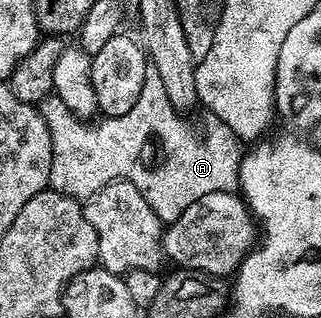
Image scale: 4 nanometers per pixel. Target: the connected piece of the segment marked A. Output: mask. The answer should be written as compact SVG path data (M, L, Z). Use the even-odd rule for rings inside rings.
M149 68L146 83L142 83L138 103L118 118L122 132L128 136L128 141L124 141L124 157L120 157L120 145L112 141L118 131L115 124L92 125L96 123L74 116L70 107L54 95L45 97L38 108L50 131L52 144L49 186L81 203L111 181L121 181L120 173L128 173L128 181L142 191L146 203L154 207L161 223L171 223L190 207L190 203L202 199L202 195L231 193L240 184L240 138L222 123L222 119L218 119L218 115L210 112L203 114L204 126L200 133L196 133L195 127L184 118L187 116L166 99L162 79L158 79L158 71L154 68ZM151 137L156 137L160 144L160 162L153 169L144 162L144 148Z

